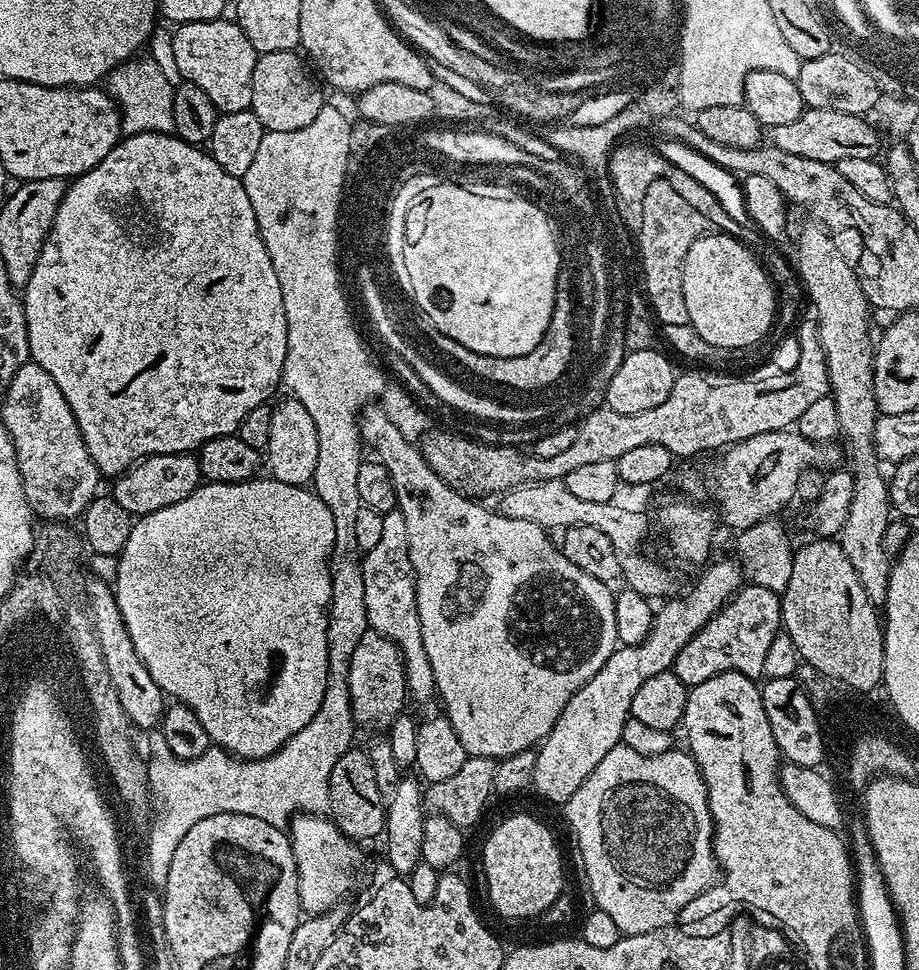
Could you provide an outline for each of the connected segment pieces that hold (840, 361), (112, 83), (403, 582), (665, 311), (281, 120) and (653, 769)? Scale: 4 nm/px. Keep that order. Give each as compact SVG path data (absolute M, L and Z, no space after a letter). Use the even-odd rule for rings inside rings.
M808 222L801 230L796 240L794 267L807 299L812 299L816 307L814 323L828 367L830 395L834 406L838 406L840 436L848 443L848 456L852 459L850 471L854 477L854 498L838 542L846 558L850 558L850 566L854 566L858 582L862 582L862 590L866 590L866 598L870 598L874 605L883 606L893 561L882 548L882 538L890 521L889 481L880 473L882 464L873 442L878 413L872 385L874 336L868 333L870 305L855 268L820 224Z
M133 58L118 65L106 77L106 91L120 106L120 131L124 136L143 132L172 132L174 126L174 84L152 60Z
M399 510L386 512L382 518L382 539L374 550L362 556L362 586L366 586L366 618L371 631L390 638L404 655L406 682L411 699L428 700L437 695L434 670L424 645L424 628L420 624L416 601L416 575L408 549L408 520Z
M669 191L661 193L658 195L658 206L656 200L652 200L648 206L652 212L648 212L650 216L646 216L646 220L652 220L662 228L644 228L634 236L636 244L644 240L644 260L648 260L648 285L642 288L642 292L648 296L648 304L653 312L651 315L657 321L660 319L661 325L682 326L688 323L686 298L682 294L682 270L686 254L696 239L709 231L710 225L679 194Z
M297 51L261 53L255 62L251 83L251 111L265 131L289 133L302 129L316 119L326 100L307 61ZM308 68L309 70L308 70Z
M621 742L590 770L590 778L574 790L574 794L568 799L566 805L568 811L568 824L576 835L576 844L580 847L580 860L584 863L584 876L588 879L588 892L592 895L592 904L595 907L606 910L610 918L618 925L620 933L626 936L637 936L647 932L660 932L667 924L676 924L679 921L682 910L686 910L689 902L694 902L698 894L702 894L711 888L718 876L716 863L716 851L712 848L712 815L708 809L708 791L704 785L704 779L700 773L700 767L696 765L696 759L687 751L681 752L656 752L653 756L647 756L636 748L631 748L628 742Z

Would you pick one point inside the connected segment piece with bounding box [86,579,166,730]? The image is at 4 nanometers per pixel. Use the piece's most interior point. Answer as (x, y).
(144, 701)

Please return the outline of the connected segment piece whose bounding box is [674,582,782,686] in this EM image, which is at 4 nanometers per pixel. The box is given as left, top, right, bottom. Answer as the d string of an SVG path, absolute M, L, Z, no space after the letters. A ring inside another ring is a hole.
M745 583L716 616L682 646L674 665L676 677L689 686L727 672L763 677L762 662L766 662L770 642L782 632L780 604L781 597L777 593L765 586Z

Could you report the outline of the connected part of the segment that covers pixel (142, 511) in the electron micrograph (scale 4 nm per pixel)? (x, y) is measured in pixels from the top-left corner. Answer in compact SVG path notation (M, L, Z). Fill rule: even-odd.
M193 453L158 454L145 456L123 474L115 477L111 481L110 494L114 502L122 506L122 510L126 510L134 518L139 518L154 510L162 510L162 506L174 506L174 502L182 502L182 498L200 487L201 483L200 462Z

